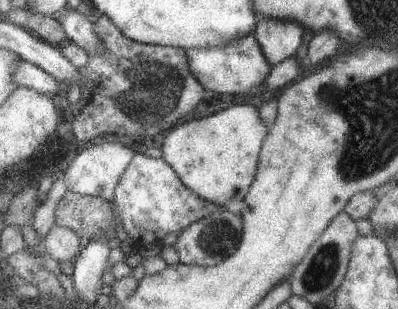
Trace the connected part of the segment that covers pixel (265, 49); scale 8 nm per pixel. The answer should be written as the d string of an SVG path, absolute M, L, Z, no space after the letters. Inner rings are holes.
M258 17L252 33L262 55L271 65L295 55L301 43L303 27L295 21L279 21Z

